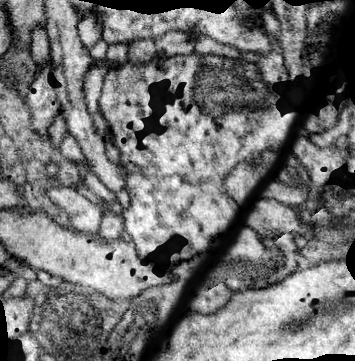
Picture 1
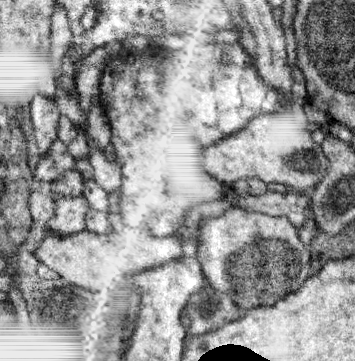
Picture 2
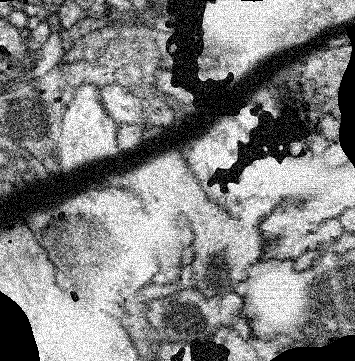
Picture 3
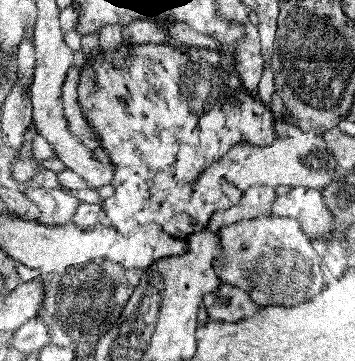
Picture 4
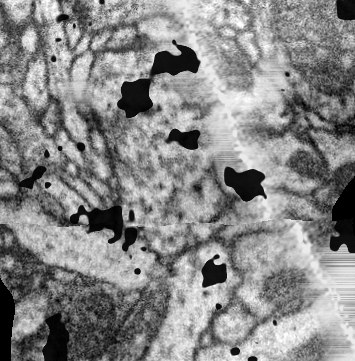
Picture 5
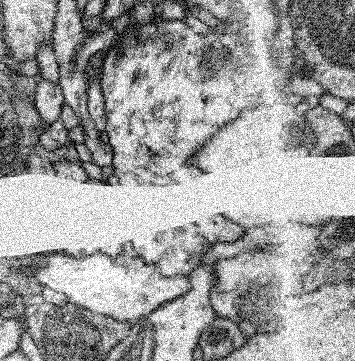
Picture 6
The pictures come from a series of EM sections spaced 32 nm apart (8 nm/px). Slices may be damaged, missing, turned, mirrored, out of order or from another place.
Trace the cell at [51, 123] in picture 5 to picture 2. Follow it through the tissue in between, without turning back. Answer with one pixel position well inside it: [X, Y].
[50, 169]

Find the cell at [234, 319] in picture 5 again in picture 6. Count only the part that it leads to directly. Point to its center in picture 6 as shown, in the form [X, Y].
[223, 337]

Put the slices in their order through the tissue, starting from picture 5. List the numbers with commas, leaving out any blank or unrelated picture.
5, 1, 4, 6, 2, 3

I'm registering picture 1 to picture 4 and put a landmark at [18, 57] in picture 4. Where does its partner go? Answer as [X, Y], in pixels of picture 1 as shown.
[33, 61]

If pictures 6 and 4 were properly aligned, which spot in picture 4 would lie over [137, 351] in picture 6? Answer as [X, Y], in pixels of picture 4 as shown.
[146, 303]

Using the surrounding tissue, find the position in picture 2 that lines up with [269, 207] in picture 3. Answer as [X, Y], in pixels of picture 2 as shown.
[252, 74]

